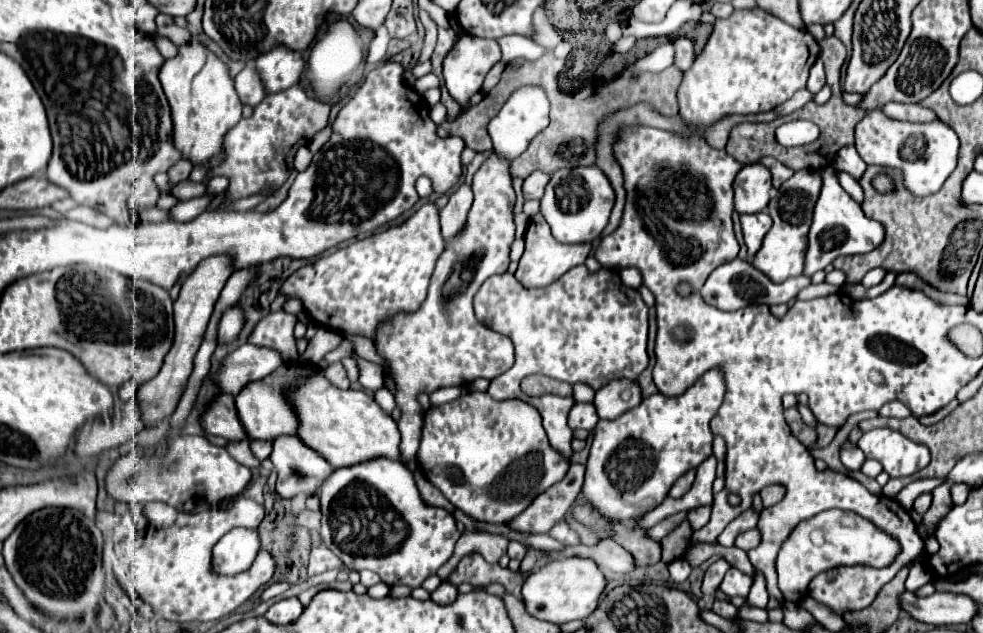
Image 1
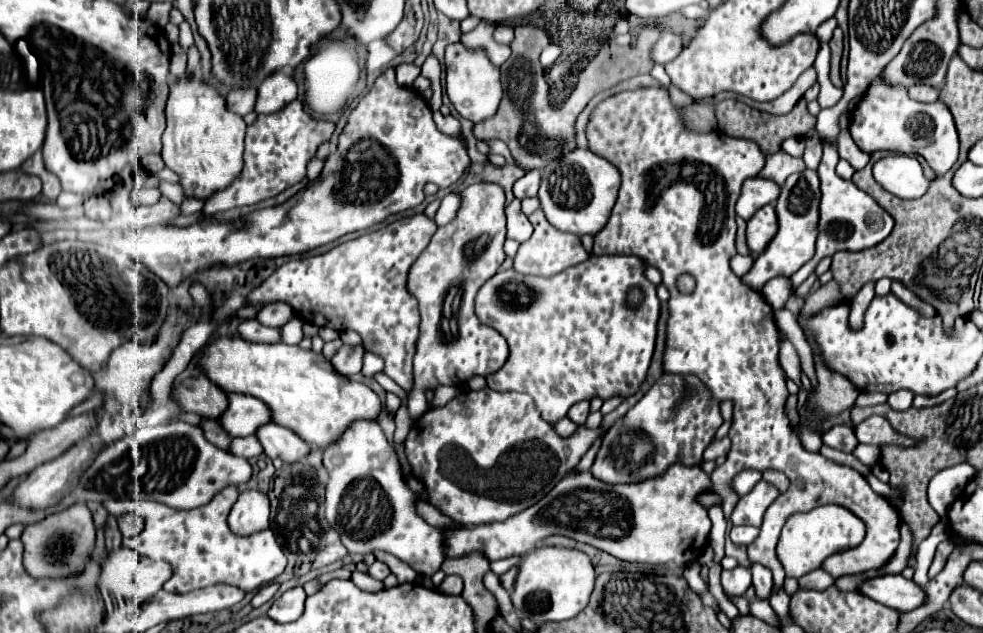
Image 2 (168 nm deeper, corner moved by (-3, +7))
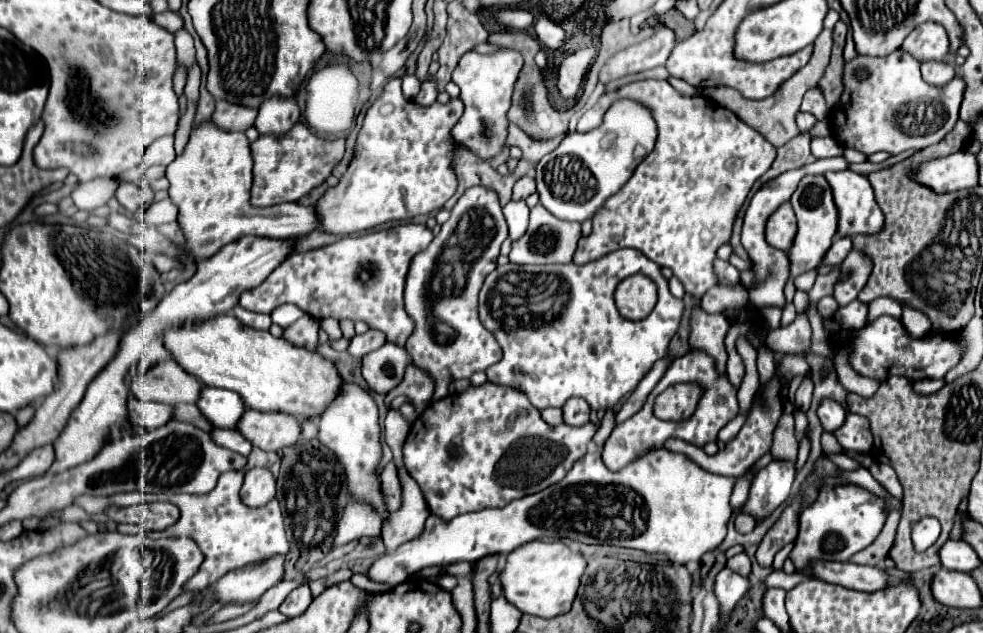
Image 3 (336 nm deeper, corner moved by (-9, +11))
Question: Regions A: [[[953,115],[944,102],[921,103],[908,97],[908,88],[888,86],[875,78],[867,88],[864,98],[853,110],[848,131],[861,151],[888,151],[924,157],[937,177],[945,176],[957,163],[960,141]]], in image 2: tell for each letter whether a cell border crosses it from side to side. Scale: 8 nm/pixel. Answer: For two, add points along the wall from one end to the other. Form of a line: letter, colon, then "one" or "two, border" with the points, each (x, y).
A: one

